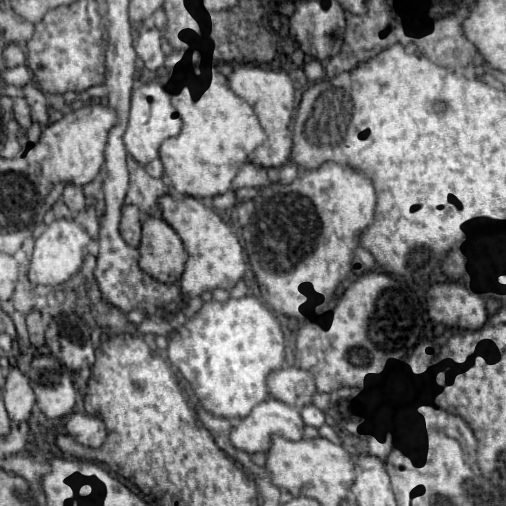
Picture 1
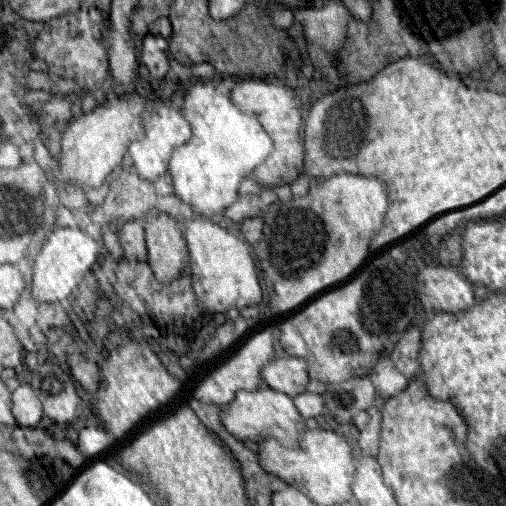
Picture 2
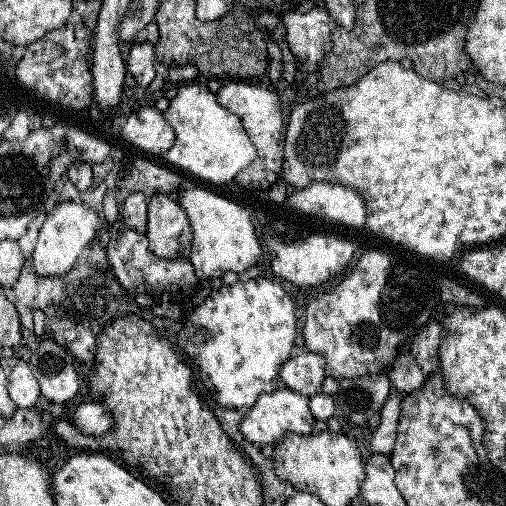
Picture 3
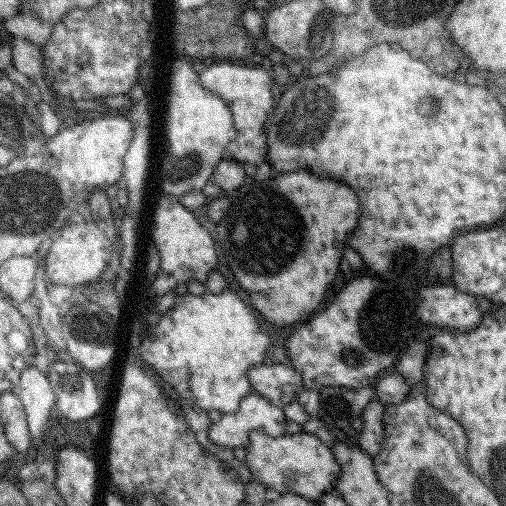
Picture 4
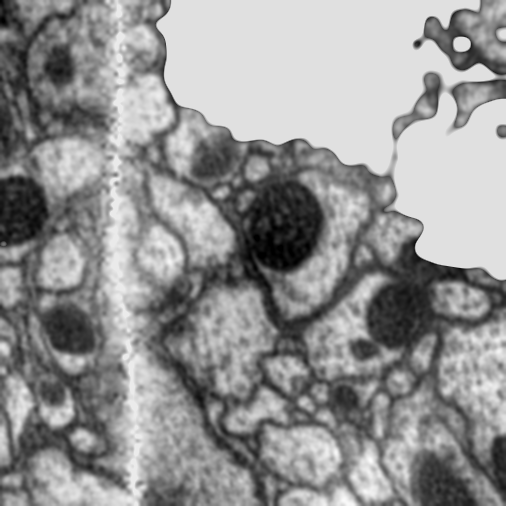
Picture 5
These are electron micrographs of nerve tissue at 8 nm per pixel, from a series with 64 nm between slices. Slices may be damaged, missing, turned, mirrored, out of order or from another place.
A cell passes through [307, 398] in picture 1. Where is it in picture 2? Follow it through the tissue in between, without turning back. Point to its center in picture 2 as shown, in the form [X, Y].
[289, 377]

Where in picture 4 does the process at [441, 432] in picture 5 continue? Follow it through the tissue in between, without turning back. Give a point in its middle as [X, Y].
[428, 483]

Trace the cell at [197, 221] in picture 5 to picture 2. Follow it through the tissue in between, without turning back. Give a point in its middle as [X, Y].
[222, 270]

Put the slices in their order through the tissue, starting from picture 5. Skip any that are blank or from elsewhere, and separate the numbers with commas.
5, 4, 1, 3, 2

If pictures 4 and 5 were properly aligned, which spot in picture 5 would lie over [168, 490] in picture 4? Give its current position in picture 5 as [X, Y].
[185, 482]

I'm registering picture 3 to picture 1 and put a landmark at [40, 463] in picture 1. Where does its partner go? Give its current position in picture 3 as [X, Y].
[45, 454]

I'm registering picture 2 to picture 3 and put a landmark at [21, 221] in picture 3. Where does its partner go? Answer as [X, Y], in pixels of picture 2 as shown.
[20, 246]

